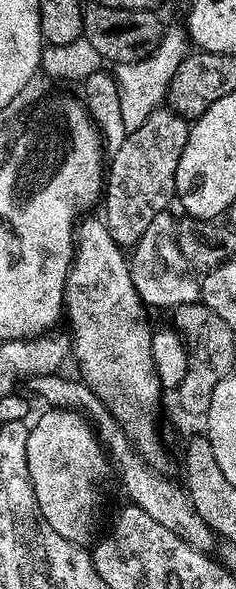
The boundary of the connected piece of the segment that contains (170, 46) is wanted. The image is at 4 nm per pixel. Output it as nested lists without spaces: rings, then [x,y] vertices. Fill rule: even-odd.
[[[181,24],[174,25],[165,30],[150,57],[145,57],[132,63],[114,65],[112,72],[116,91],[120,95],[120,112],[124,114],[124,127],[127,133],[136,131],[152,115],[152,111],[163,108],[166,101],[166,92],[172,83],[172,75],[176,75],[176,67],[184,63],[184,59],[192,51],[192,42]]]

